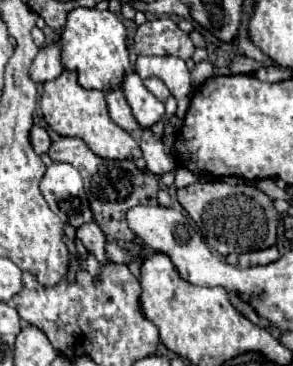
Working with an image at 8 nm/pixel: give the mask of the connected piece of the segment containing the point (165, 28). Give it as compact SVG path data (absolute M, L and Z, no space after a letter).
M159 18L137 28L135 50L147 56L177 56L187 60L191 58L195 46L173 20Z

